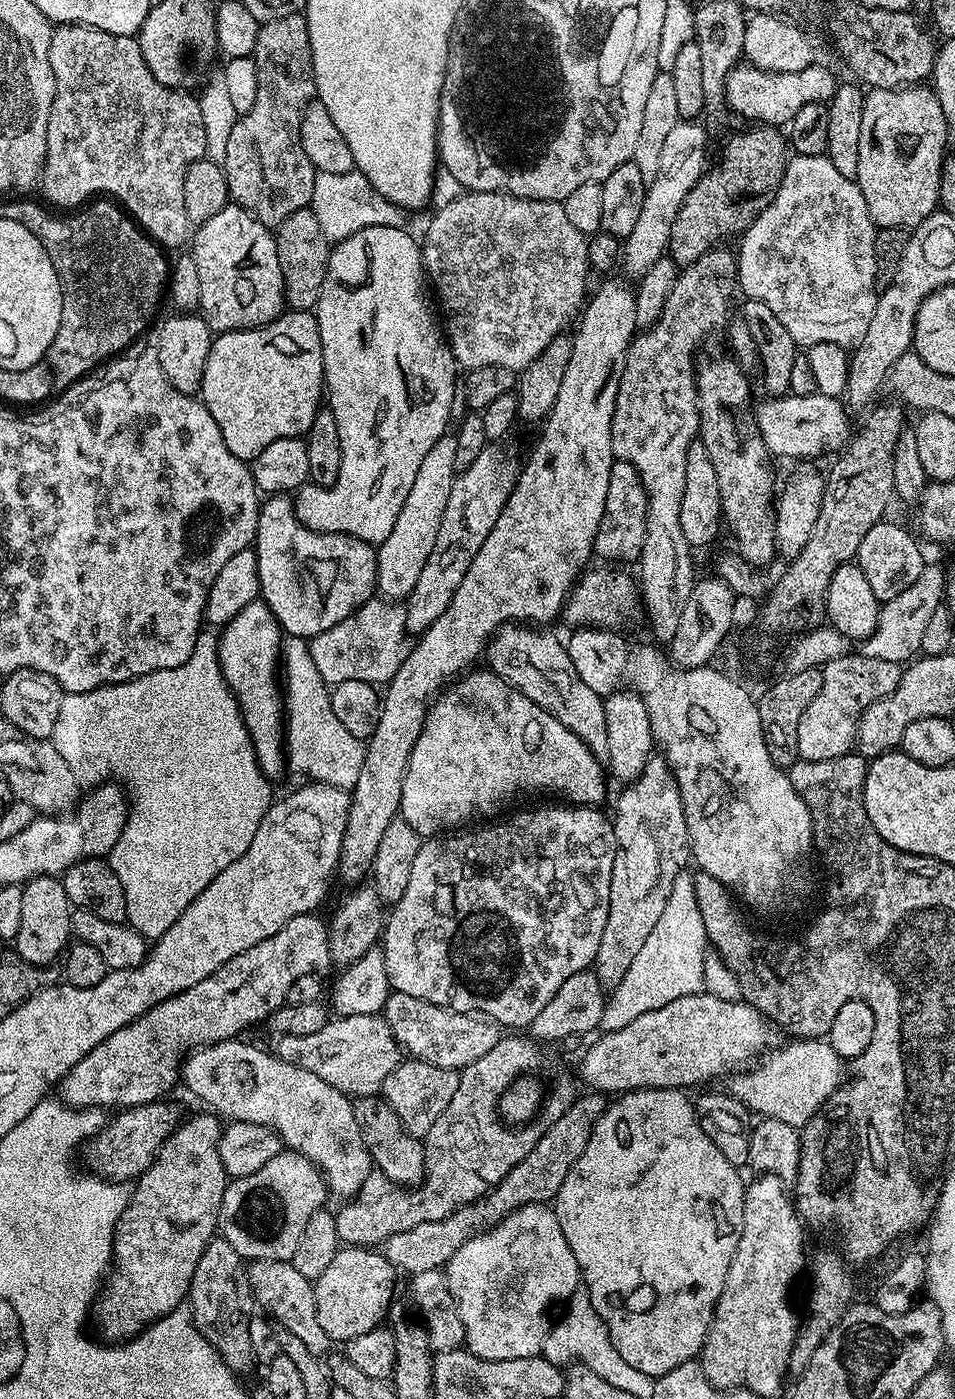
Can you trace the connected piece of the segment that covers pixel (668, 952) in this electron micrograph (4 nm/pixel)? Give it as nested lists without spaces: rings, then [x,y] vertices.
[[[688,870],[679,872],[674,878],[674,886],[670,890],[666,910],[662,910],[662,918],[658,918],[658,926],[650,930],[650,938],[646,938],[642,950],[638,950],[630,970],[626,970],[626,978],[611,989],[604,1001],[600,1026],[630,1026],[630,1022],[641,1014],[658,1010],[658,1006],[666,1006],[666,1002],[693,996],[701,989],[723,1001],[737,1001],[741,997],[737,976],[724,960],[714,952],[704,960],[704,951],[709,951],[710,945],[694,898],[692,878],[693,873]]]

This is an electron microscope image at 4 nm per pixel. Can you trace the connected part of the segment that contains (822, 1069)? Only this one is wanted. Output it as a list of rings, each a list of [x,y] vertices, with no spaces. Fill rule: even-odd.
[[[796,1038],[788,1043],[792,1044],[773,1047],[747,1070],[737,1071],[731,1077],[730,1092],[746,1105],[749,1113],[756,1115],[757,1112],[757,1117],[786,1122],[799,1130],[842,1084],[846,1068],[842,1057],[830,1047],[827,1039]]]

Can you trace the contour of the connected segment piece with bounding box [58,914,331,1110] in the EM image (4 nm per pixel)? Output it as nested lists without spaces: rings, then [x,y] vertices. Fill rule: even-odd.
[[[309,914],[307,916],[299,916],[298,918],[290,918],[290,922],[286,922],[284,926],[280,930],[278,930],[277,934],[271,935],[270,938],[266,938],[263,942],[258,942],[258,946],[254,946],[250,950],[246,950],[246,954],[238,954],[238,958],[230,958],[230,962],[226,962],[222,966],[218,966],[218,970],[214,970],[214,974],[210,974],[210,978],[202,978],[202,982],[198,982],[198,986],[190,986],[185,992],[179,992],[176,996],[171,996],[169,1000],[164,1000],[160,1004],[156,1004],[147,1012],[144,1016],[140,1016],[137,1018],[137,1020],[134,1021],[132,1024],[128,1024],[125,1026],[122,1030],[118,1030],[114,1034],[110,1034],[110,1038],[106,1038],[102,1043],[100,1043],[98,1046],[94,1046],[94,1050],[90,1050],[90,1054],[86,1054],[86,1058],[82,1058],[82,1062],[78,1062],[77,1064],[72,1067],[71,1070],[67,1072],[66,1075],[64,1075],[64,1079],[60,1081],[58,1085],[58,1096],[59,1099],[63,1100],[65,1104],[68,1105],[70,1108],[74,1108],[77,1110],[88,1110],[91,1109],[93,1106],[95,1106],[97,1109],[100,1110],[109,1110],[108,1108],[112,1109],[120,1109],[120,1110],[127,1110],[129,1108],[134,1108],[138,1104],[150,1104],[156,1101],[159,1101],[161,1098],[167,1097],[164,1096],[167,1094],[168,1091],[171,1090],[172,1087],[175,1086],[175,1084],[178,1084],[178,1081],[181,1079],[182,1076],[182,1057],[187,1053],[189,1050],[195,1050],[198,1048],[203,1048],[206,1044],[217,1044],[218,1042],[222,1042],[223,1040],[230,1040],[236,1037],[239,1037],[241,1035],[240,1031],[243,1030],[244,1027],[247,1026],[248,1023],[251,1022],[251,1020],[260,1020],[260,1022],[267,1021],[268,1017],[272,1015],[272,1013],[276,1012],[277,1009],[281,1007],[286,1002],[288,990],[290,988],[290,985],[292,982],[295,981],[296,978],[300,977],[303,971],[315,971],[315,972],[322,972],[322,969],[324,969],[326,966],[329,967],[331,965],[331,959],[329,954],[329,946],[328,946],[328,929],[327,929],[327,923],[322,919],[319,920],[319,915],[316,914]]]

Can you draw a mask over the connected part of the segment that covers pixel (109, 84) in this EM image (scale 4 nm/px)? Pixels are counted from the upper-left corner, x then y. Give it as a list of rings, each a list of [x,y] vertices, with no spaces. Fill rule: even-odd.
[[[62,24],[52,29],[48,57],[50,58],[50,70],[54,70],[56,89],[54,90],[54,102],[50,106],[48,145],[46,146],[44,171],[40,173],[40,179],[38,181],[39,191],[44,191],[45,198],[43,197],[43,199],[49,205],[57,204],[60,207],[57,209],[72,210],[77,206],[83,205],[85,201],[95,197],[97,194],[107,194],[113,201],[123,205],[130,213],[132,219],[157,244],[163,246],[165,249],[171,250],[171,248],[178,247],[183,240],[185,243],[190,236],[190,225],[186,218],[186,202],[182,199],[182,182],[186,178],[186,170],[188,167],[195,160],[205,159],[206,156],[206,126],[202,122],[202,110],[200,109],[199,99],[191,91],[168,88],[162,82],[158,82],[158,78],[154,78],[154,74],[150,74],[150,70],[142,58],[140,41],[136,36],[106,34],[102,30],[91,28],[85,24]]]

